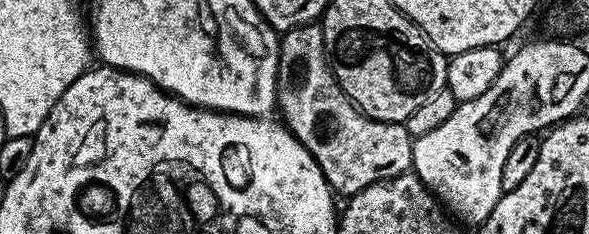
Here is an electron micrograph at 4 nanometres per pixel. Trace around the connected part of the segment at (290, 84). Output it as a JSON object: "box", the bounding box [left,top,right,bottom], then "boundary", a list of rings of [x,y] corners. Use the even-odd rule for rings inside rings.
{"box":[276,23,413,198],"boundary":[[[319,23],[298,26],[280,36],[278,74],[276,75],[276,108],[281,112],[283,123],[306,151],[313,156],[332,188],[333,193],[347,198],[374,186],[379,180],[401,176],[412,167],[413,137],[403,123],[385,124],[383,120],[370,118],[361,112],[352,99],[336,82],[336,75],[324,53],[324,30]]]}

